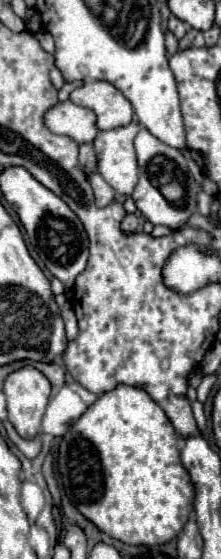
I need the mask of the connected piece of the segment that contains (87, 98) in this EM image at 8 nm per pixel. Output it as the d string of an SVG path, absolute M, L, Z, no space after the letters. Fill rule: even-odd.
M87 82L81 88L71 92L71 102L89 108L97 114L97 128L111 130L119 126L127 126L133 118L131 102L117 92L109 82Z

